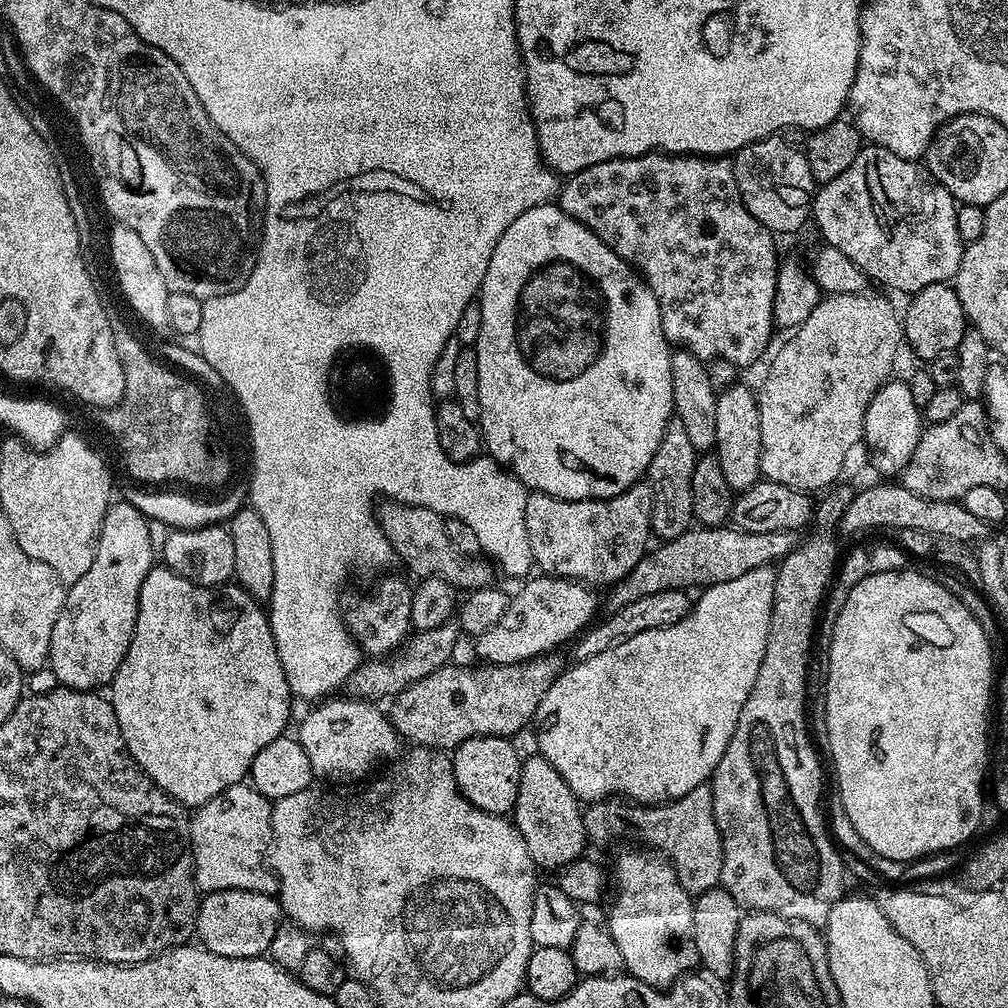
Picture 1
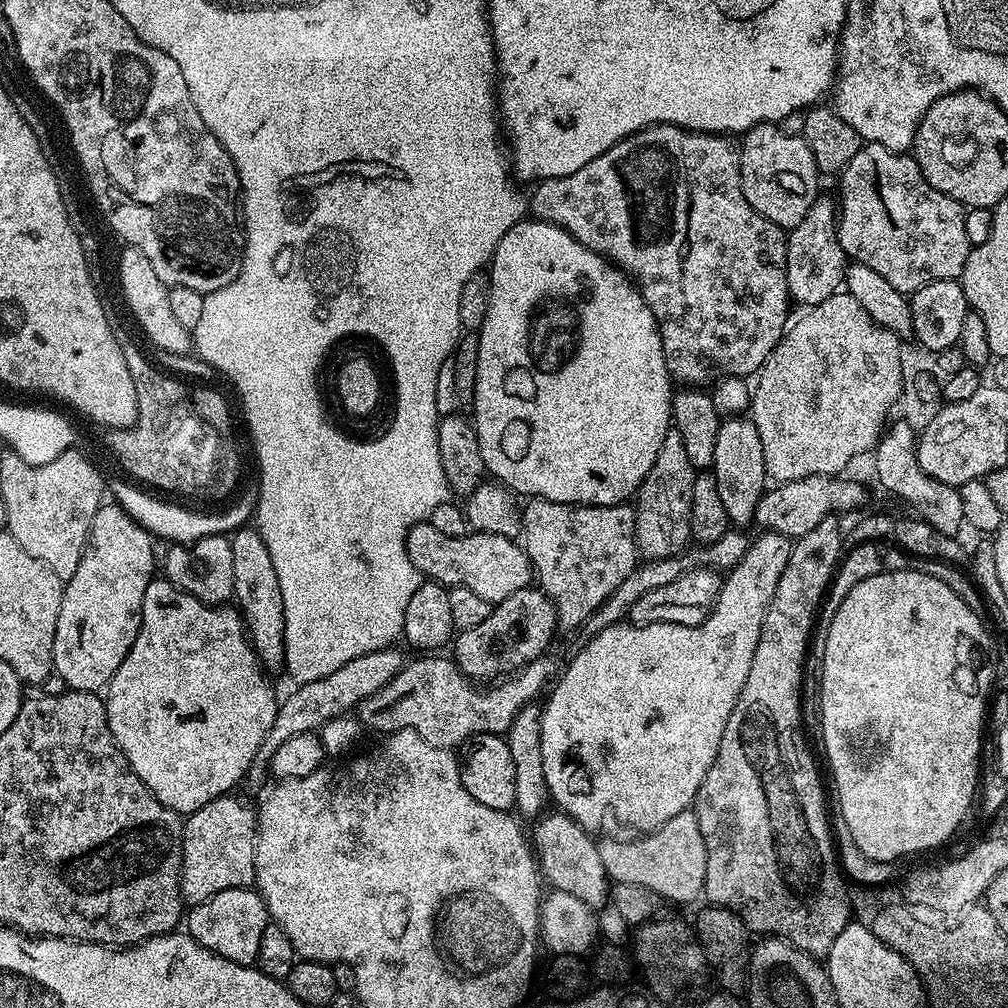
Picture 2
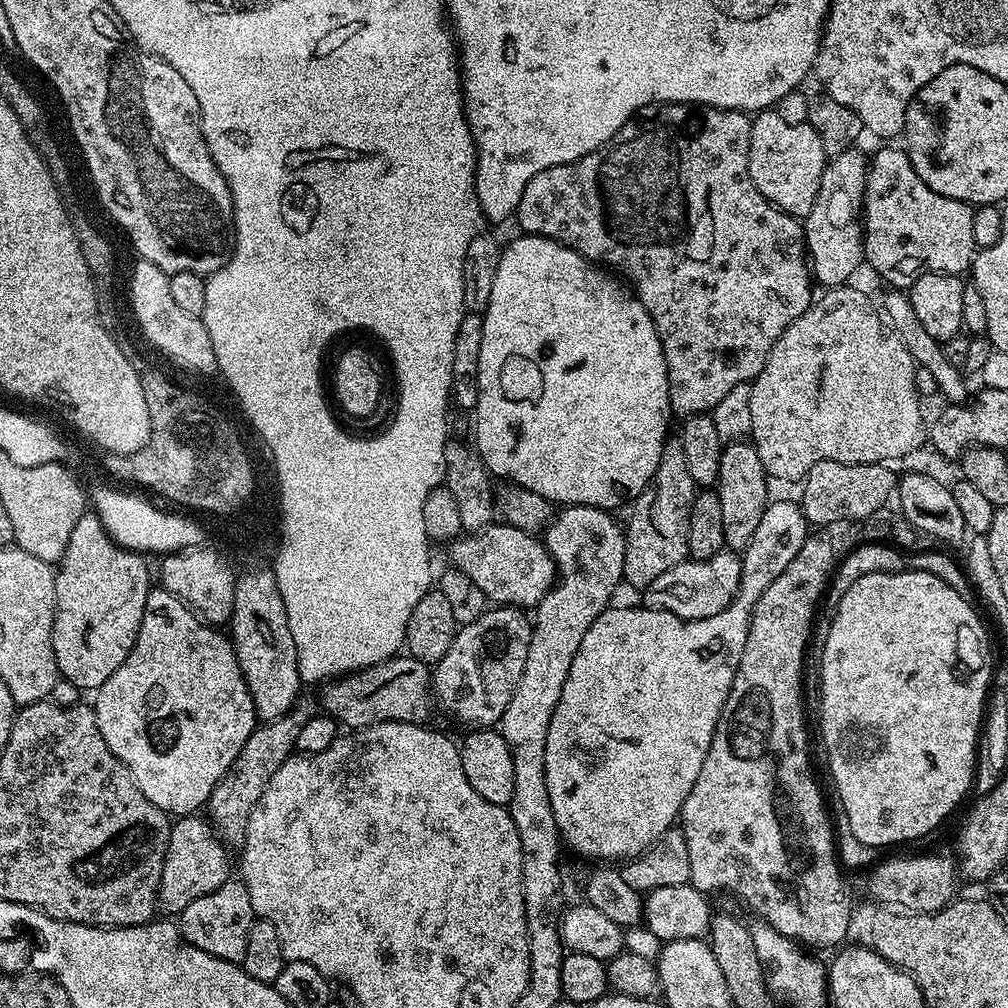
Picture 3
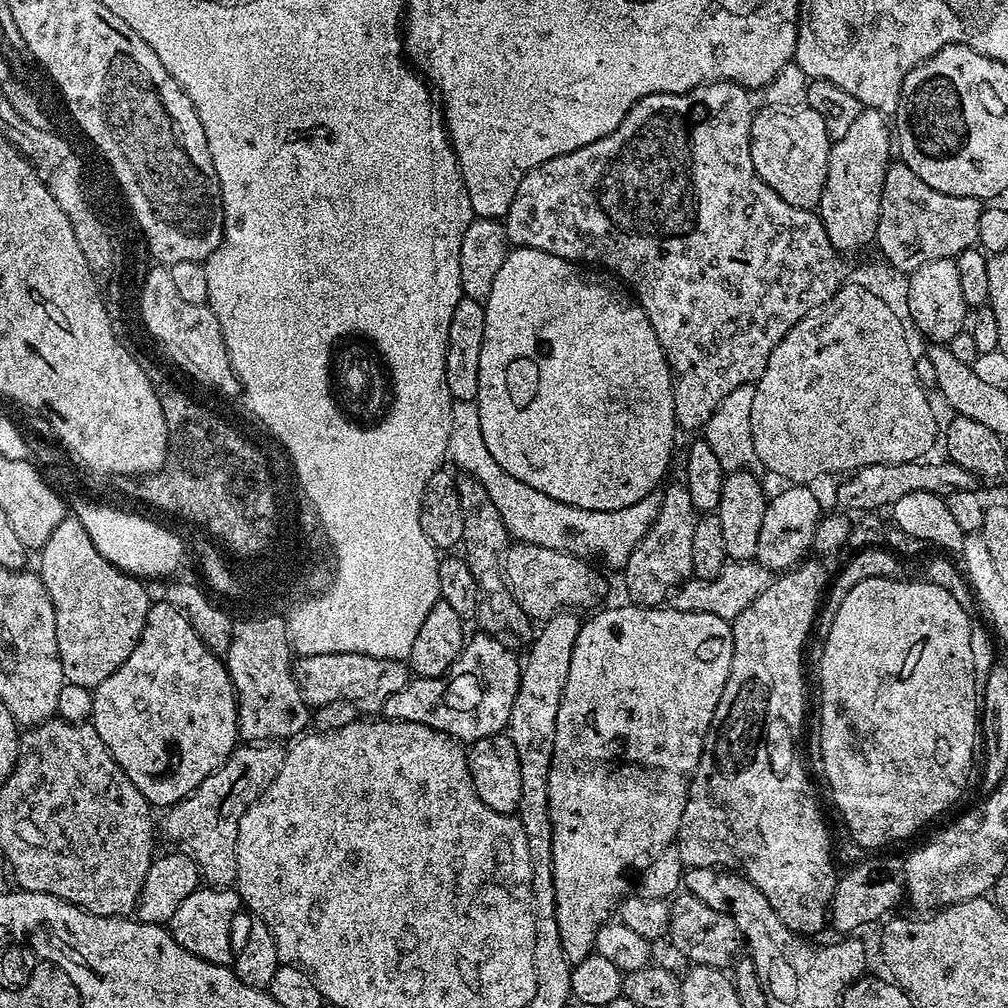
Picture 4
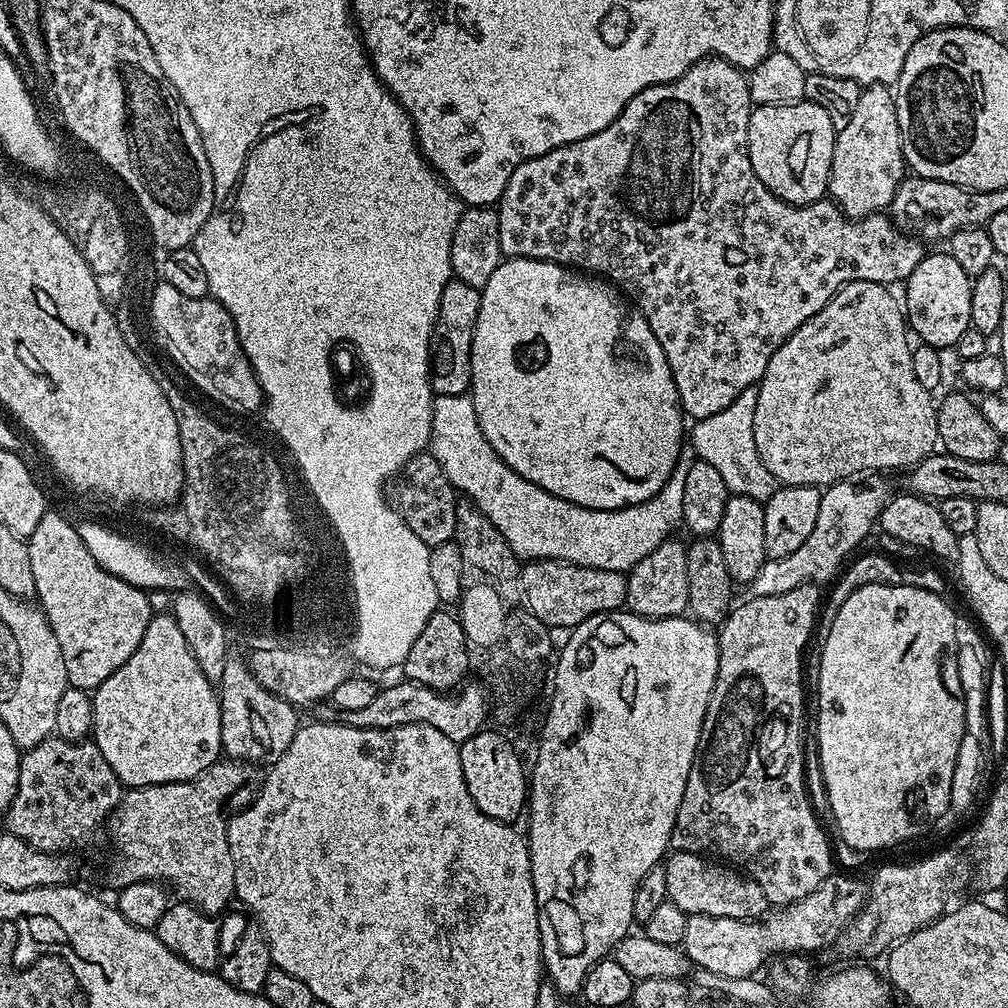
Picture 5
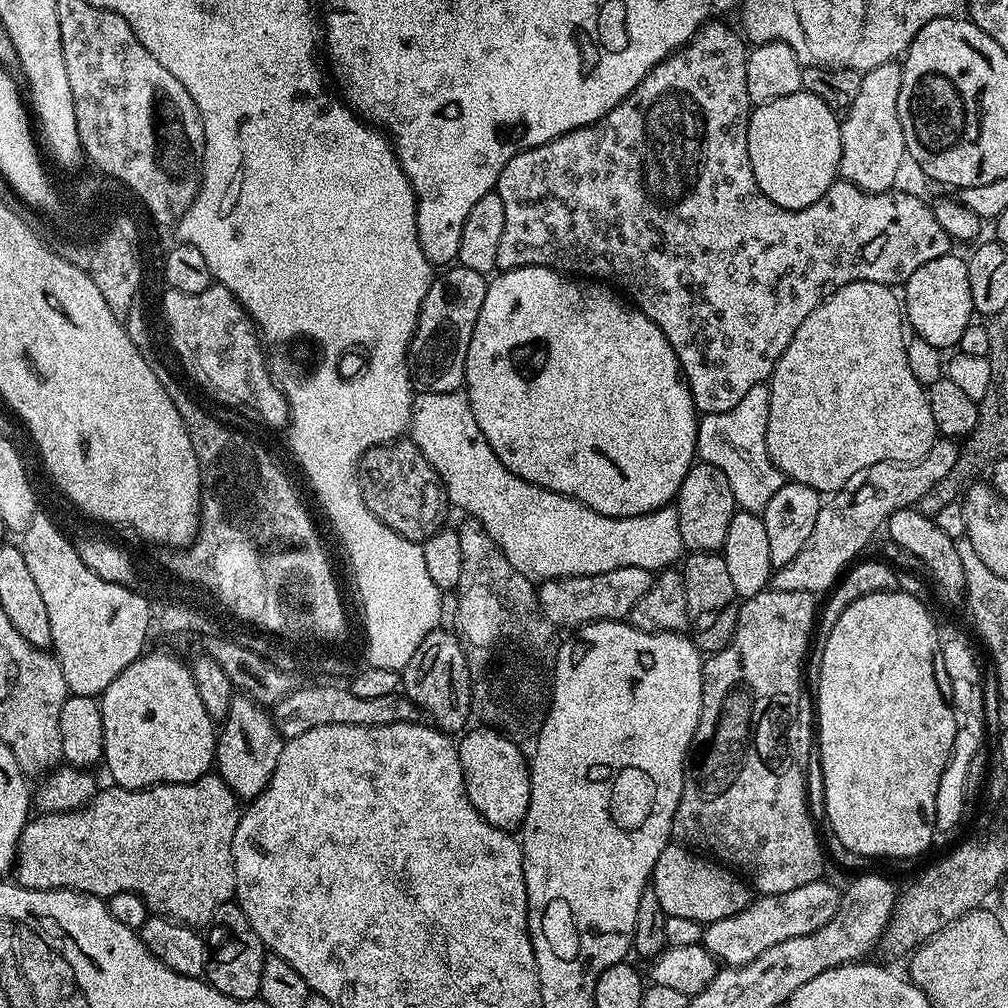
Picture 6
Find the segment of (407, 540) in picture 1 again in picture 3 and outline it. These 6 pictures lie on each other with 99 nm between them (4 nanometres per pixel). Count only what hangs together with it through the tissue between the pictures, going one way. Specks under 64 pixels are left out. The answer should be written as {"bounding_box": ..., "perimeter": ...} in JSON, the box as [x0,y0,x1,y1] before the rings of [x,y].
{"bounding_box":[451,522,556,610],"perimeter":[[[493,522],[487,528],[483,528],[475,534],[464,534],[451,541],[452,560],[451,567],[457,568],[478,590],[482,590],[485,601],[496,606],[511,606],[521,610],[535,609],[542,602],[542,598],[552,589],[556,582],[556,563],[552,561],[552,555],[544,547],[539,539],[536,540],[531,531],[526,528],[515,528],[507,522]]]}

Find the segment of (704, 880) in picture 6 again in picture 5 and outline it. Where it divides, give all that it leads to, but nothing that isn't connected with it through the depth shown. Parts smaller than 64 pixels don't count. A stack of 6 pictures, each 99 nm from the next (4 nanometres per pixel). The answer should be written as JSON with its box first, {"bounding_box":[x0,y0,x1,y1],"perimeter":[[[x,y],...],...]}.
{"bounding_box":[663,851,770,920],"perimeter":[[[673,851],[663,867],[666,870],[667,899],[688,915],[752,920],[761,919],[769,911],[770,905],[762,886],[729,865],[699,853]]]}

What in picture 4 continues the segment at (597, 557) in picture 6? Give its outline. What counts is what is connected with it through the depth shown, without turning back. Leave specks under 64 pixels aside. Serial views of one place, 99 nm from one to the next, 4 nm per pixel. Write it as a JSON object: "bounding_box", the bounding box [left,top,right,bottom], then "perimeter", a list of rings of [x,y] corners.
{"bounding_box":[448,400,660,558],"perimeter":[[[453,400],[450,410],[450,428],[448,438],[449,461],[460,467],[459,471],[472,476],[482,484],[490,502],[494,502],[498,514],[502,514],[502,522],[509,530],[516,528],[576,528],[578,530],[578,552],[581,557],[588,558],[588,524],[647,524],[650,527],[660,509],[660,496],[653,494],[634,502],[634,506],[622,506],[622,510],[582,510],[578,506],[570,506],[542,494],[542,490],[534,490],[534,486],[526,486],[526,482],[518,482],[494,458],[490,458],[490,450],[482,442],[482,422],[478,422],[478,406],[475,400]]]}

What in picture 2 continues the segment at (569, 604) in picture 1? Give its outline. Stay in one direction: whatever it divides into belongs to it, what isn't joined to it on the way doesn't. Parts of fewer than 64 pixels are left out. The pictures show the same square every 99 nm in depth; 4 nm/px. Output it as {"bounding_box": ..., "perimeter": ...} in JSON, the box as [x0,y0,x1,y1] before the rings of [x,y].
{"bounding_box":[454,586,558,682],"perimeter":[[[529,586],[493,604],[490,618],[485,618],[478,626],[463,629],[454,640],[454,659],[468,679],[495,682],[519,672],[531,660],[545,655],[555,632],[558,632],[556,607],[539,587]]]}

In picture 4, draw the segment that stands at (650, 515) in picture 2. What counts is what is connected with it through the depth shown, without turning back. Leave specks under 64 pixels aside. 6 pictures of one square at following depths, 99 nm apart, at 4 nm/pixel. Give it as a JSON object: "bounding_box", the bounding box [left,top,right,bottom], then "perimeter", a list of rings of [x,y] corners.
{"bounding_box":[622,482,698,608],"perimeter":[[[676,482],[666,488],[660,496],[660,509],[654,522],[641,541],[634,546],[629,560],[622,567],[624,592],[637,608],[661,607],[672,593],[692,576],[690,553],[698,513],[694,502],[690,502],[690,494],[683,483]]]}

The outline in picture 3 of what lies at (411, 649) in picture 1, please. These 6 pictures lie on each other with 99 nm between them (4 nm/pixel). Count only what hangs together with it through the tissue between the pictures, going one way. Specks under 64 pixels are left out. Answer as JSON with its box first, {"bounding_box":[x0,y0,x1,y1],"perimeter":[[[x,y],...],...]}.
{"bounding_box":[206,698,317,845],"perimeter":[[[301,698],[285,716],[261,723],[252,731],[246,746],[242,746],[238,758],[234,758],[228,773],[218,782],[218,786],[214,786],[206,805],[206,816],[212,831],[225,845],[243,845],[253,806],[258,802],[258,798],[262,798],[262,790],[266,790],[278,766],[282,766],[282,762],[286,762],[289,756],[293,755],[298,730],[302,730],[302,726],[306,726],[306,722],[310,722],[310,718],[317,715],[317,712],[317,705],[315,708],[307,698]]]}

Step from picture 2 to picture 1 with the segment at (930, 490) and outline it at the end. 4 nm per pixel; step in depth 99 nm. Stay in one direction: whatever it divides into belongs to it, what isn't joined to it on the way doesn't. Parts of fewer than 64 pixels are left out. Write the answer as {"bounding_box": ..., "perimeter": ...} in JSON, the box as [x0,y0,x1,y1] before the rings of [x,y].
{"bounding_box":[862,378,922,478],"perimeter":[[[889,378],[874,394],[870,406],[866,406],[866,422],[862,437],[866,454],[871,458],[881,477],[896,478],[914,458],[914,450],[920,441],[922,431],[922,409],[914,402],[914,394],[910,394],[907,379]]]}

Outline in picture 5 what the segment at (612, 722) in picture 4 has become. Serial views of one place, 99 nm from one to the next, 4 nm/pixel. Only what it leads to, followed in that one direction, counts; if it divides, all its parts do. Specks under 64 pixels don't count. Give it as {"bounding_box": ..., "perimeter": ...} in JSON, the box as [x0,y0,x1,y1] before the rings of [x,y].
{"bounding_box":[526,610,720,998],"perimeter":[[[621,610],[618,612],[603,612],[602,614],[594,614],[590,618],[586,618],[586,622],[582,622],[577,628],[571,629],[567,633],[568,641],[564,644],[564,649],[555,657],[556,660],[556,689],[552,692],[552,701],[548,704],[548,717],[544,720],[544,729],[540,732],[540,745],[536,748],[536,761],[530,764],[530,787],[528,789],[528,802],[526,805],[526,821],[528,820],[528,832],[526,831],[526,843],[528,846],[528,857],[532,859],[532,881],[534,882],[534,894],[536,895],[536,905],[538,906],[538,926],[540,927],[540,958],[542,961],[543,971],[546,973],[547,979],[555,986],[557,993],[561,997],[567,998],[581,991],[584,987],[584,979],[586,974],[592,969],[596,963],[605,959],[615,949],[616,945],[629,935],[630,929],[633,927],[634,921],[634,894],[638,882],[642,882],[642,878],[646,878],[646,874],[650,874],[650,870],[657,867],[665,859],[666,853],[669,851],[672,843],[672,831],[674,830],[674,822],[678,814],[678,806],[682,806],[682,794],[686,794],[686,778],[690,778],[690,770],[692,763],[696,757],[696,747],[700,741],[702,734],[702,726],[706,718],[706,710],[710,706],[710,694],[714,694],[714,682],[718,678],[718,654],[720,653],[720,642],[717,633],[711,627],[705,626],[695,619],[685,618],[684,616],[671,616],[670,618],[662,618],[661,620],[647,620],[644,616],[635,616],[634,613]]]}

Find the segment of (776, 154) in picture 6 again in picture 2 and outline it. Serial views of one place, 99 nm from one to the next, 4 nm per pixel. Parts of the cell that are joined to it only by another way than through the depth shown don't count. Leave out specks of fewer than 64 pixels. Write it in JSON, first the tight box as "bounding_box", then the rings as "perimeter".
{"bounding_box":[739,122,822,230],"perimeter":[[[776,122],[755,124],[749,132],[743,133],[739,149],[740,177],[746,202],[750,202],[754,211],[770,218],[770,222],[774,222],[780,228],[790,230],[794,226],[798,226],[798,222],[802,222],[802,218],[806,218],[806,210],[810,210],[810,206],[816,201],[818,195],[816,187],[819,186],[820,179],[822,179],[822,173],[814,162],[814,154],[803,136],[782,134],[779,123]]]}

